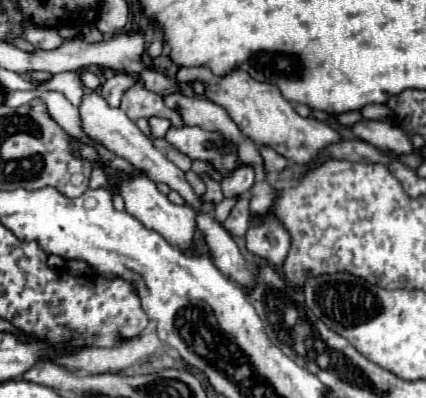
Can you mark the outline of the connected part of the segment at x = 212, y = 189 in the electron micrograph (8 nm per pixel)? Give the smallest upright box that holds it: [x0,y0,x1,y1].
[199,173,223,203]

